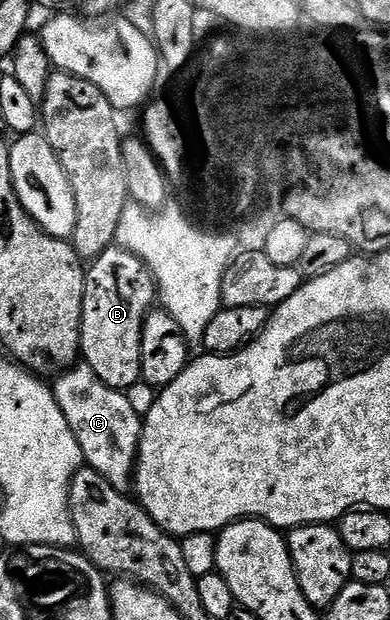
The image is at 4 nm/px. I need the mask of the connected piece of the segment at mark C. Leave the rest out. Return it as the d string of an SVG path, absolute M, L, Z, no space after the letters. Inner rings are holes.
M81 362L62 373L52 385L71 430L81 447L82 461L93 468L117 492L128 493L135 484L137 447L141 444L142 413L128 400L124 391L107 386L89 364Z

